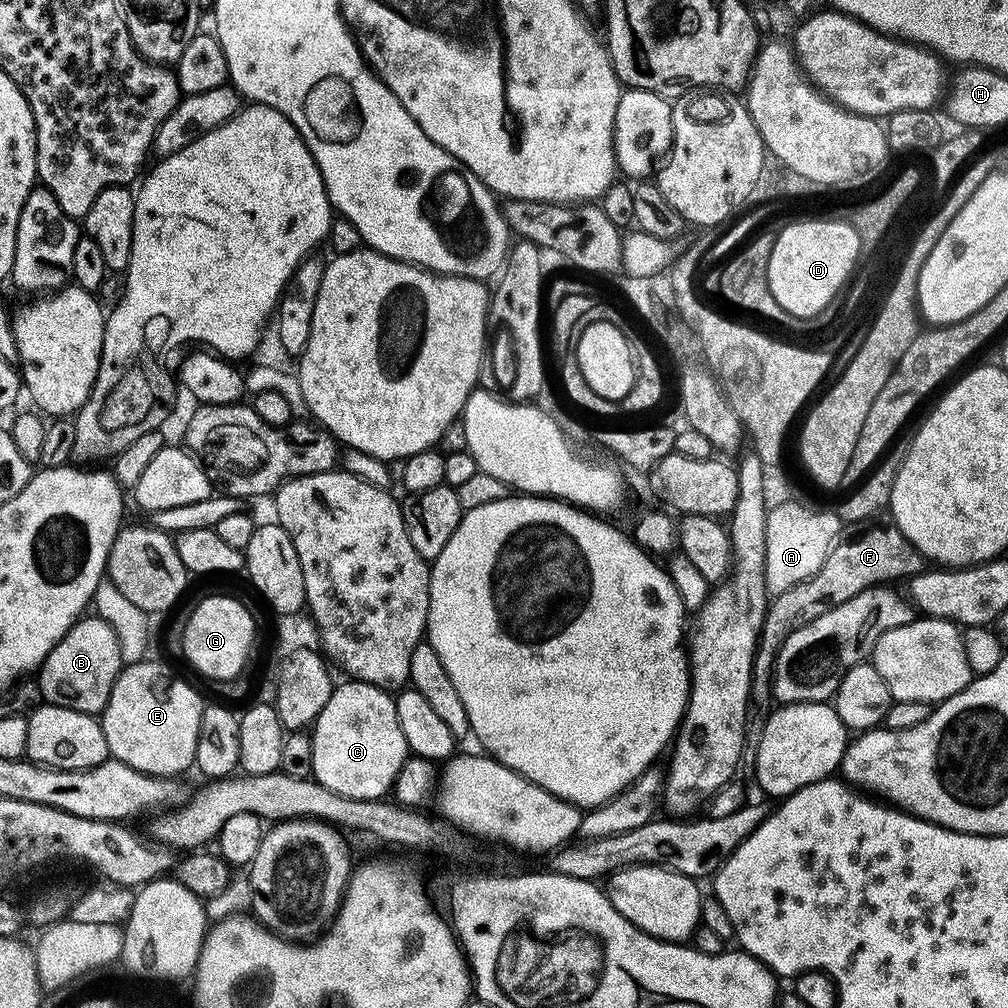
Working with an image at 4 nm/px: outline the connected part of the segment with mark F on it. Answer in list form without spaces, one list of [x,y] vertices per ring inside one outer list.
[[[891,522],[886,525],[878,523],[847,525],[826,558],[821,572],[771,601],[767,622],[764,624],[762,647],[756,658],[754,684],[757,689],[767,689],[771,685],[772,673],[776,671],[776,659],[784,643],[798,630],[810,626],[810,622],[818,622],[822,614],[830,614],[836,607],[850,602],[864,591],[891,585],[891,580],[906,582],[925,572],[925,558],[910,542],[910,538],[906,538],[906,534],[902,534],[902,530],[898,530]]]

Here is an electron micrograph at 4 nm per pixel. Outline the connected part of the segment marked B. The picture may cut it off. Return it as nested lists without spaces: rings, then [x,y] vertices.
[[[85,618],[77,622],[74,630],[70,630],[70,634],[56,647],[54,654],[50,656],[38,673],[38,683],[43,703],[77,711],[78,714],[95,718],[102,717],[114,692],[115,683],[118,682],[121,672],[126,667],[124,652],[120,649],[120,644],[122,645],[121,637],[116,635],[112,625],[107,624],[105,620]]]

